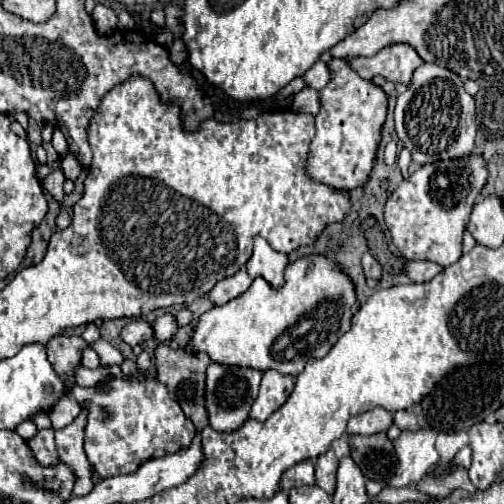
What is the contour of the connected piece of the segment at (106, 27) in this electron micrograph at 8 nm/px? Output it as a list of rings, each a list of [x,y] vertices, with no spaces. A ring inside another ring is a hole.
[[[96,5],[94,13],[92,13],[92,19],[94,19],[94,25],[96,25],[96,31],[100,35],[110,35],[112,31],[116,31],[116,25],[118,25],[118,19],[116,19],[116,13],[106,7],[106,5]]]

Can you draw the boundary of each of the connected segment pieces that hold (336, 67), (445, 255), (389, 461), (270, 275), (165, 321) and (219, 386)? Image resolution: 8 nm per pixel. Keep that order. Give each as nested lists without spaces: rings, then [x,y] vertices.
[[[336,59],[326,65],[330,81],[320,93],[320,113],[316,119],[316,135],[310,143],[306,159],[306,175],[316,183],[330,185],[340,191],[352,191],[368,181],[376,161],[382,125],[388,111],[388,95],[368,79],[362,79],[346,59]]]
[[[470,155],[460,161],[440,161],[422,165],[408,179],[404,179],[386,201],[384,219],[404,259],[434,261],[442,267],[456,263],[462,255],[462,233],[468,225],[472,205],[480,195],[488,171],[480,155]]]
[[[386,433],[376,435],[352,435],[350,437],[350,455],[362,467],[364,477],[388,481],[398,465],[396,451],[392,441],[386,437]]]
[[[260,235],[254,237],[254,251],[246,263],[248,275],[254,279],[262,275],[270,285],[280,287],[284,283],[284,267],[288,263],[288,255],[274,251],[266,239]]]
[[[166,313],[154,321],[154,337],[160,343],[170,341],[176,335],[176,331],[178,331],[178,323],[176,323],[176,317],[170,313]]]
[[[210,363],[206,371],[206,411],[208,411],[208,421],[214,431],[236,431],[242,427],[242,423],[248,419],[250,407],[258,395],[262,371],[250,369],[250,367],[230,367],[230,365],[220,365],[220,363]]]

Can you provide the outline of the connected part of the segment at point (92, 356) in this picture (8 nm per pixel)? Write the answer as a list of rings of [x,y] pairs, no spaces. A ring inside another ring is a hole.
[[[92,347],[82,351],[82,365],[90,367],[90,369],[98,369],[100,367],[100,357],[98,357],[98,353]]]

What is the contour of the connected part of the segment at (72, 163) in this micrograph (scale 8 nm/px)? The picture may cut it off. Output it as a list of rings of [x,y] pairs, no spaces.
[[[68,151],[64,157],[62,157],[62,171],[64,171],[64,175],[66,175],[66,179],[76,179],[78,177],[78,173],[80,173],[80,163],[78,163],[78,159]]]

